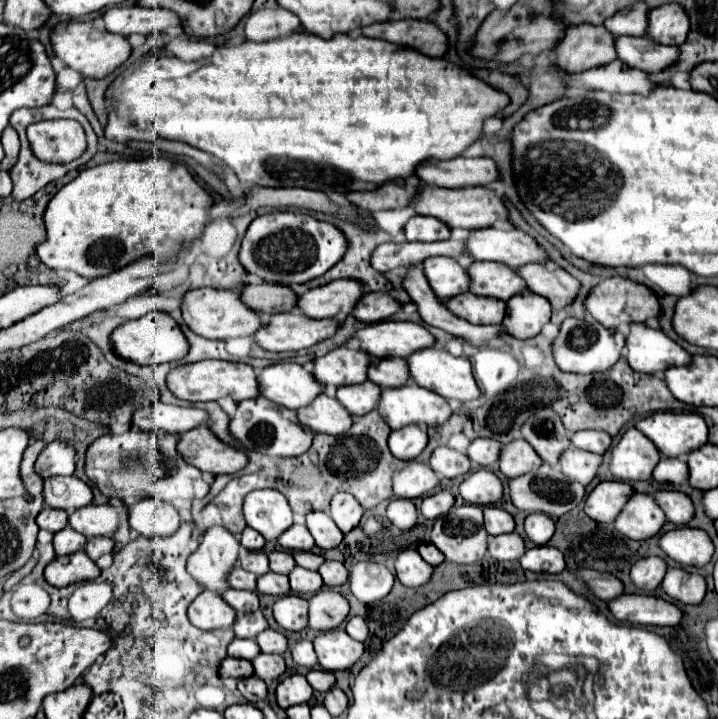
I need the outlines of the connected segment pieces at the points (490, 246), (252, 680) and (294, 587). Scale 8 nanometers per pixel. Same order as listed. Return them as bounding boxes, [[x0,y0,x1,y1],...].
[[466,227,546,269],[238,675,268,703],[288,567,322,595]]

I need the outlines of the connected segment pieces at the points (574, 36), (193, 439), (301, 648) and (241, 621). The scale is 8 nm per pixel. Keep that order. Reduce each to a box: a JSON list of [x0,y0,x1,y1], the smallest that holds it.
[[554,25,616,73],[178,425,248,475],[292,641,316,667],[234,611,268,639]]

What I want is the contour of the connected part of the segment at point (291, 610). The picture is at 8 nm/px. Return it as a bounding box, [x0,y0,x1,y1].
[274,595,308,631]

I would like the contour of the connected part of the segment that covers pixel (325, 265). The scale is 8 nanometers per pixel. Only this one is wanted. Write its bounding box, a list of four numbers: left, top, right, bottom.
[238,211,346,285]

